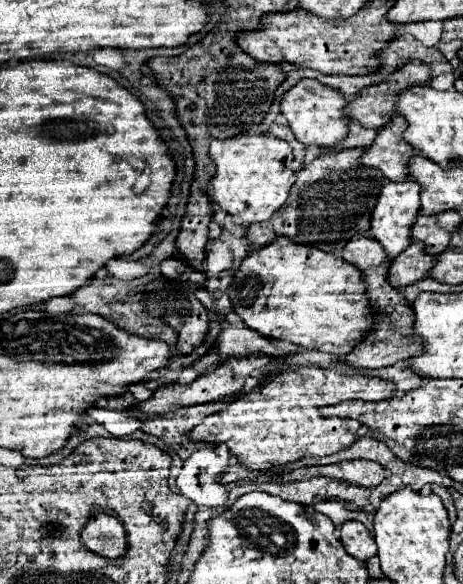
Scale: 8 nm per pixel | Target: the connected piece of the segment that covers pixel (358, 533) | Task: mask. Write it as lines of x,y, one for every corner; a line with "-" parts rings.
348,520
340,528
340,540
346,552
358,560
368,560
376,554
376,542
362,522

